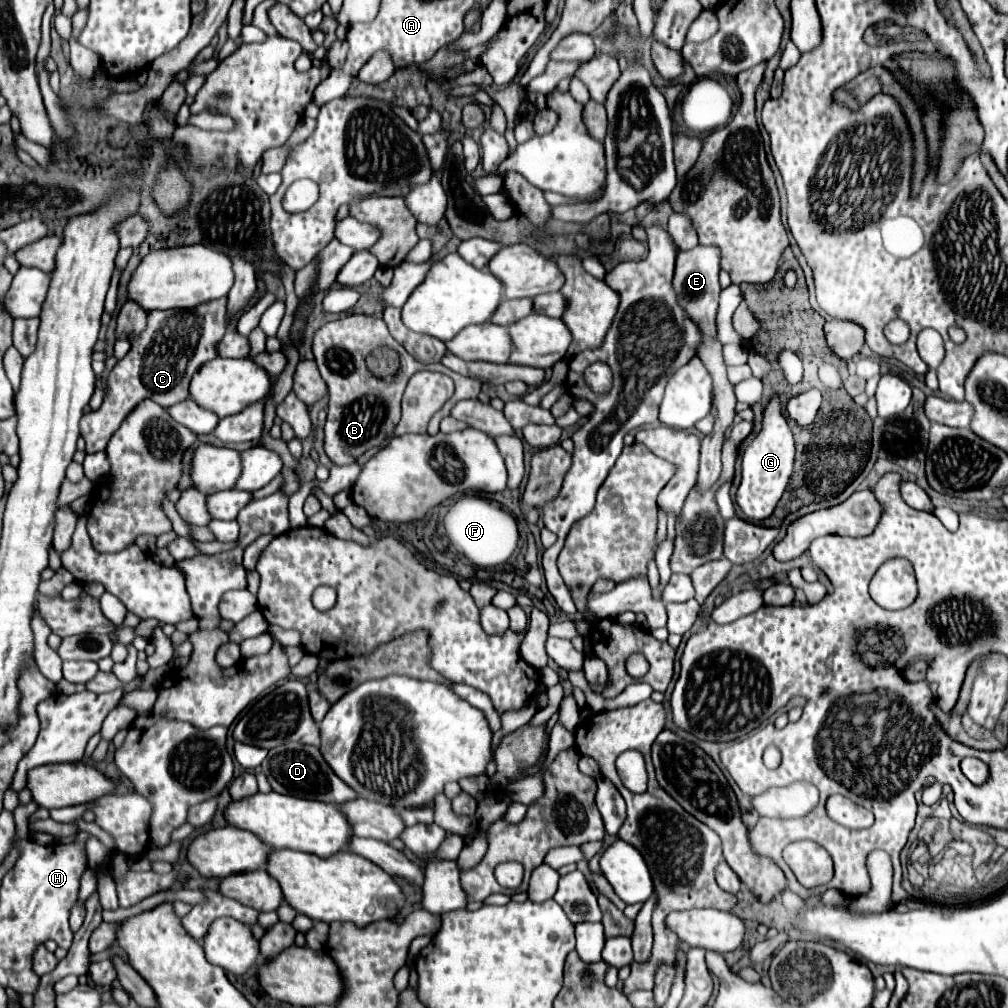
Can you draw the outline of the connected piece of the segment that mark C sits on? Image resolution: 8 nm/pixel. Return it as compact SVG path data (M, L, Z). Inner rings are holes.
M225 296L221 300L209 300L209 304L197 304L189 310L153 310L149 312L147 330L131 340L131 350L123 360L115 364L109 374L109 392L97 412L89 412L81 418L81 436L87 442L87 454L105 450L109 438L117 432L125 416L143 400L151 398L163 408L169 408L189 398L191 376L209 360L217 356L215 344L227 332L225 328Z

